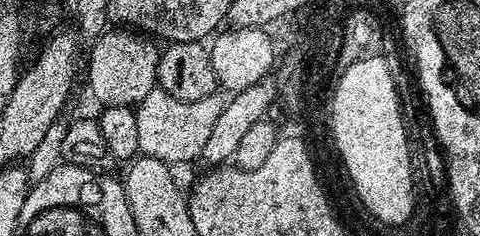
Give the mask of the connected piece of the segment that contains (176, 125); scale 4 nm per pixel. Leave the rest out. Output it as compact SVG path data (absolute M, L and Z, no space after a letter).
M155 88L148 92L148 96L143 98L142 102L136 106L134 115L136 116L136 129L140 135L140 151L145 157L155 158L167 164L174 162L190 162L193 158L197 159L202 153L204 144L208 144L208 135L212 133L216 120L220 117L224 102L218 94L204 96L204 100L176 100L168 96L168 92Z

